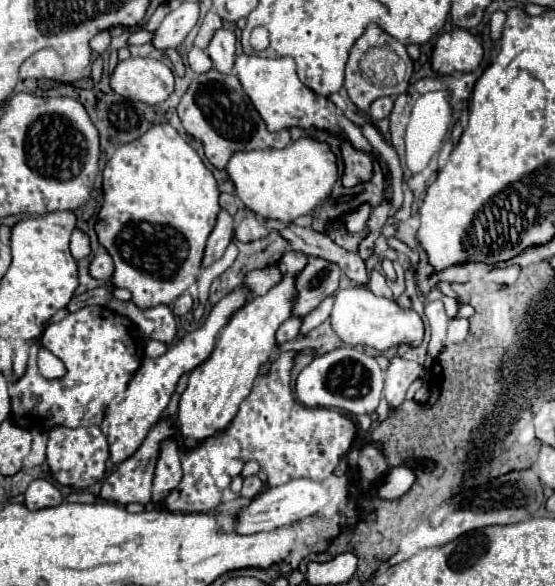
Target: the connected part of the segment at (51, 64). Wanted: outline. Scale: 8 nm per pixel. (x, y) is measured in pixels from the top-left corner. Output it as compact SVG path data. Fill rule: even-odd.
M41 49L31 55L19 71L21 79L59 79L61 77L61 57L53 49Z

